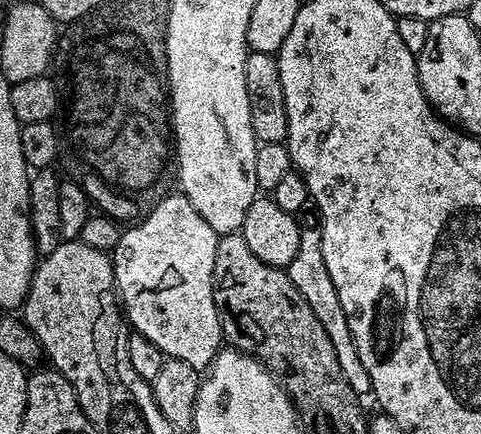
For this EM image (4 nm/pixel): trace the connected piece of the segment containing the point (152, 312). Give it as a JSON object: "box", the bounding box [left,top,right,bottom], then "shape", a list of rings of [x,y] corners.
{"box":[113,194,225,372],"shape":[[[180,194],[169,196],[149,220],[128,225],[120,233],[119,243],[113,252],[115,289],[130,329],[157,344],[167,358],[185,360],[185,364],[200,372],[214,363],[225,342],[223,325],[213,300],[213,260],[219,239],[220,235],[201,220],[201,212],[197,212],[197,208],[193,208]]]}

